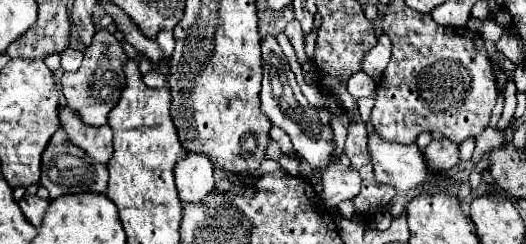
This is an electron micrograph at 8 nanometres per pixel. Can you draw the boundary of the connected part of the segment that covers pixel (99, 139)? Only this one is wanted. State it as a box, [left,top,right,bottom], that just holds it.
[59,106,113,164]

